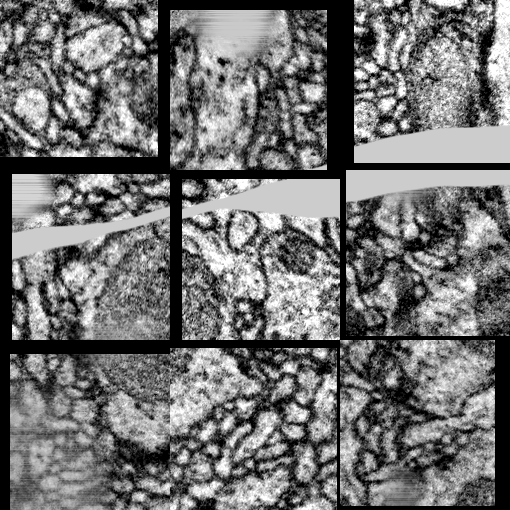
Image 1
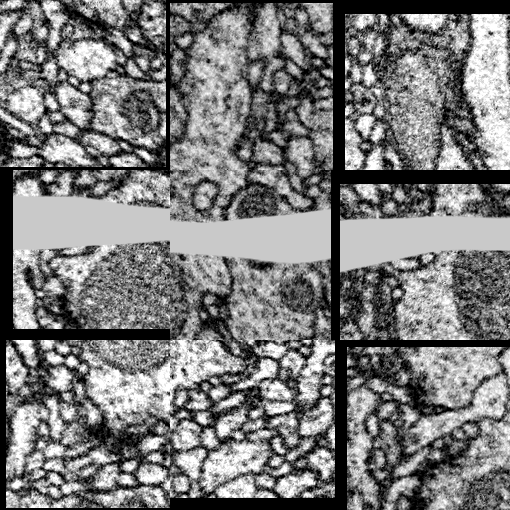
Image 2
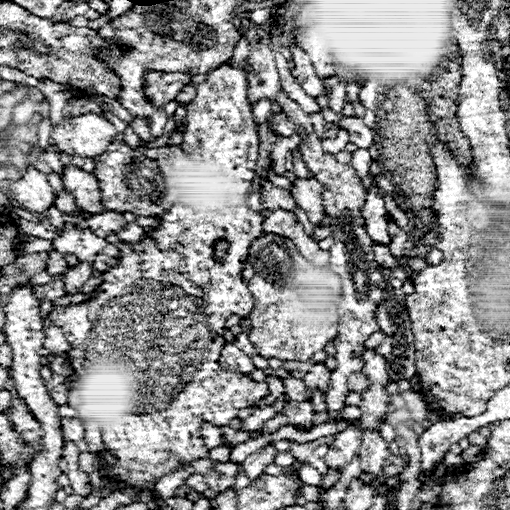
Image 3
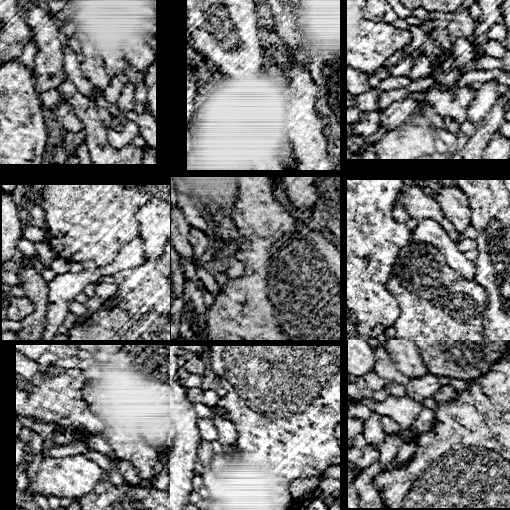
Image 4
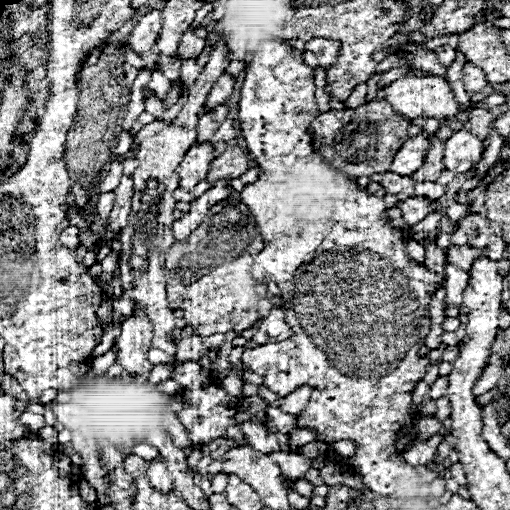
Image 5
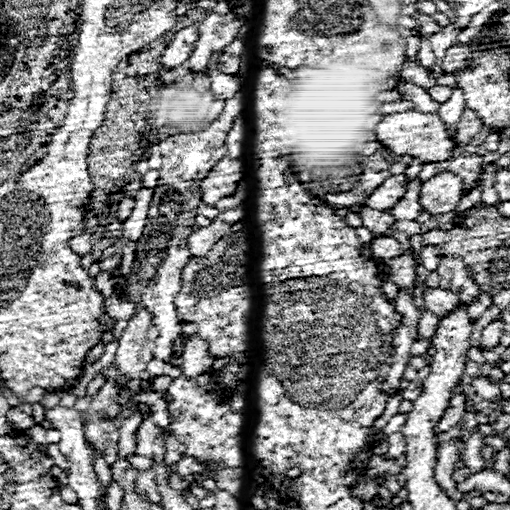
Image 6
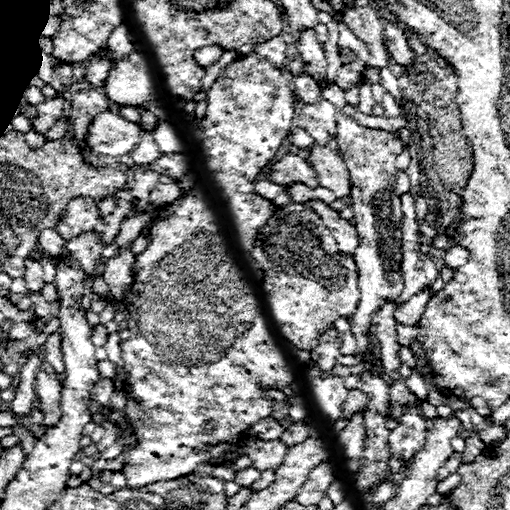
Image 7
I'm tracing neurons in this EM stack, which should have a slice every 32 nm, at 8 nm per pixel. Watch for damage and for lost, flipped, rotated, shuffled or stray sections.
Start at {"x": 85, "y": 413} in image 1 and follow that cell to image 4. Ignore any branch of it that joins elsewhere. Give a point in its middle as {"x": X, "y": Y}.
{"x": 208, "y": 431}

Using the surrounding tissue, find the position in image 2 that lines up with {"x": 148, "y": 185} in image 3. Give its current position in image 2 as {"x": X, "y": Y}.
{"x": 142, "y": 116}

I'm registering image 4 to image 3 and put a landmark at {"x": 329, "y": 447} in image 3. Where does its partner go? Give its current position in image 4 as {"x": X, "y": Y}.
{"x": 471, "y": 97}

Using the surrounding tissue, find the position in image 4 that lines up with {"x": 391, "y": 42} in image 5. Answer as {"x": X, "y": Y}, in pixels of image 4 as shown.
{"x": 92, "y": 421}

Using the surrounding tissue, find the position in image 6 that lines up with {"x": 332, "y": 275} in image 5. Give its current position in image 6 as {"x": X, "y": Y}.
{"x": 294, "y": 302}

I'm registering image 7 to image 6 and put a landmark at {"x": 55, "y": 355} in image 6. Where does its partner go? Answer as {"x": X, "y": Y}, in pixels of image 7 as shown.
{"x": 460, "y": 366}

